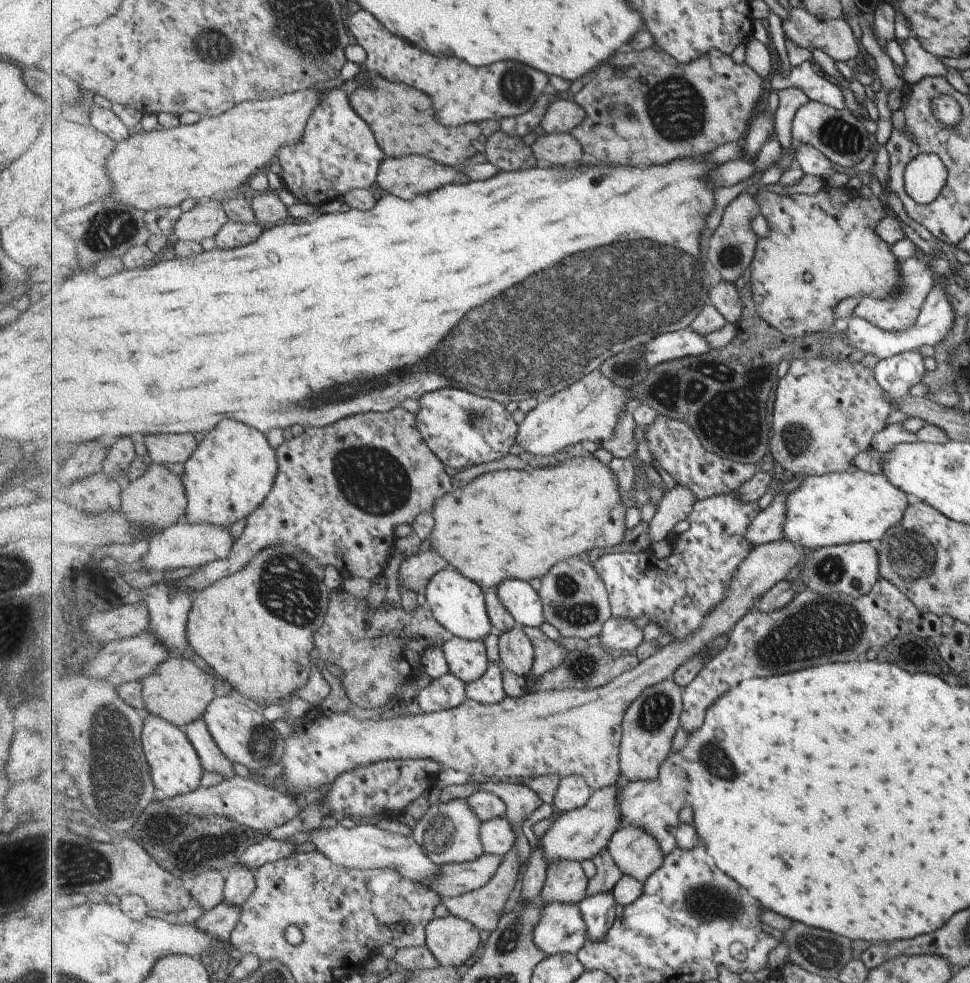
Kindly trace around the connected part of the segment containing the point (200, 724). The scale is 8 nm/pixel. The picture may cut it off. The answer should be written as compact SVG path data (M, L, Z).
M204 718L188 724L185 727L185 733L196 747L205 771L217 772L217 774L225 776L225 779L234 777L233 763L231 760L227 760L227 756L217 746L216 739L213 738Z

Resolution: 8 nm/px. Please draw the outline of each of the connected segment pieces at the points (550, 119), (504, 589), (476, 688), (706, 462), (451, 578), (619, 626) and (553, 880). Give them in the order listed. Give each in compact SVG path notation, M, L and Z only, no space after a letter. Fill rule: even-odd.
M553 100L549 105L547 114L540 124L540 133L559 134L571 132L581 126L587 118L587 112L583 106L579 106L575 100Z
M509 578L495 588L503 606L519 626L538 627L546 622L543 599L527 580Z
M488 663L488 672L484 676L466 684L468 698L486 705L503 702L507 698L503 690L503 669L501 663Z
M659 415L659 418L647 428L647 434L644 436L647 436L650 449L645 458L647 460L655 458L655 464L658 462L678 486L691 488L699 501L711 496L734 492L745 482L753 480L759 471L758 465L739 464L739 462L733 462L709 452L687 422L668 416Z
M452 567L439 571L429 582L424 594L436 619L453 636L467 640L484 640L491 632L493 623L488 613L485 590L477 582L469 580L463 572Z
M611 617L605 622L600 638L600 645L613 653L631 653L645 640L643 628L625 618Z
M551 862L541 896L547 903L578 904L587 896L589 881L580 862Z

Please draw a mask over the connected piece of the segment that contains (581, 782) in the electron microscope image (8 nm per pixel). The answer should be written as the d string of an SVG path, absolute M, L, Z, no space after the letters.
M573 775L564 777L559 785L554 806L565 813L570 810L583 808L592 797L592 787L583 776Z

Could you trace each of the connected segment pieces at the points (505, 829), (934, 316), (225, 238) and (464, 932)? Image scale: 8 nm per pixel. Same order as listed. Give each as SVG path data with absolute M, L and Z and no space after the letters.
M508 817L494 818L483 822L481 842L487 854L504 856L517 844L517 832Z
M939 282L932 284L927 298L925 298L925 302L923 302L923 306L919 310L919 314L917 314L915 324L905 328L905 330L885 332L857 316L847 318L848 326L845 331L847 344L851 346L851 349L854 348L854 350L859 350L859 352L863 352L865 355L871 354L871 356L877 356L880 359L892 357L895 354L899 354L899 352L917 349L923 344L935 346L937 342L941 342L949 334L949 330L953 326L953 308L951 308L949 300L945 298L945 290L943 288L945 286L939 284Z
M229 221L215 238L216 247L225 250L225 248L239 248L245 244L255 242L263 234L265 226L261 223L249 224L244 222Z
M457 916L435 917L427 926L427 946L441 965L469 965L481 951L479 931L473 922Z

